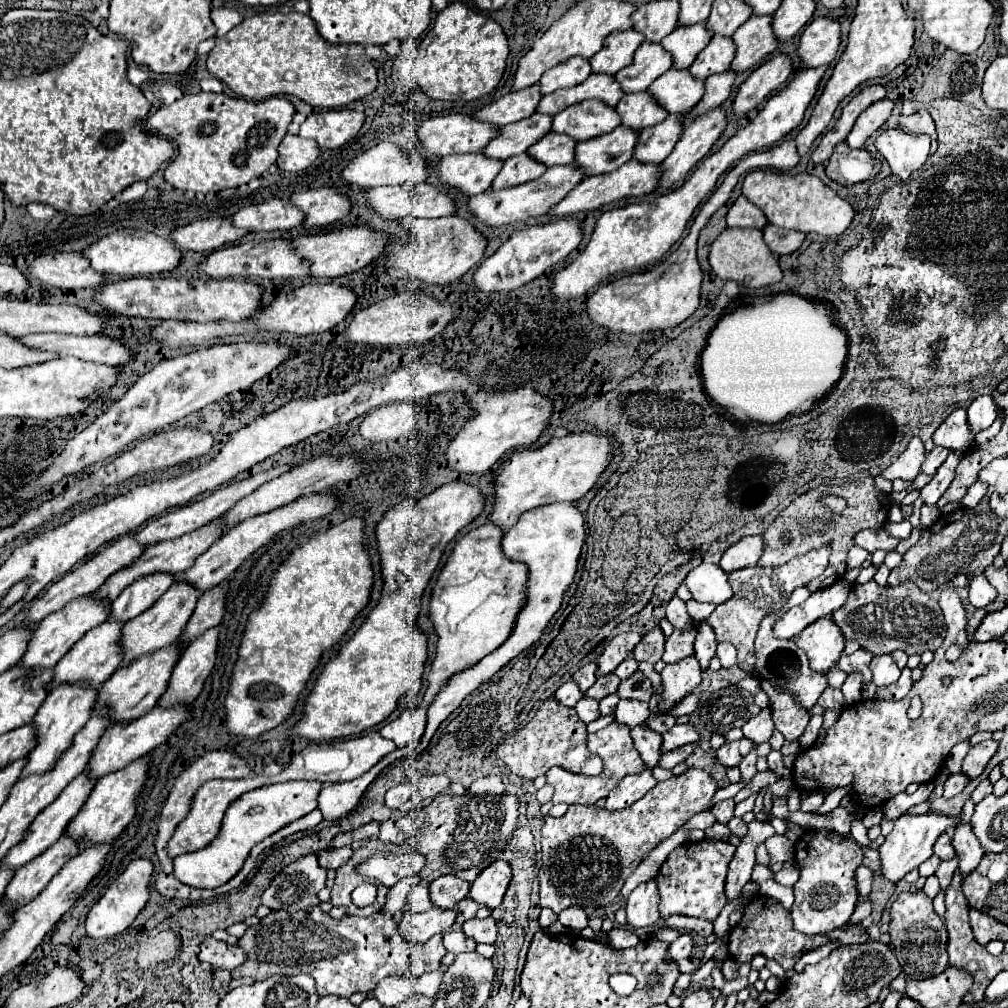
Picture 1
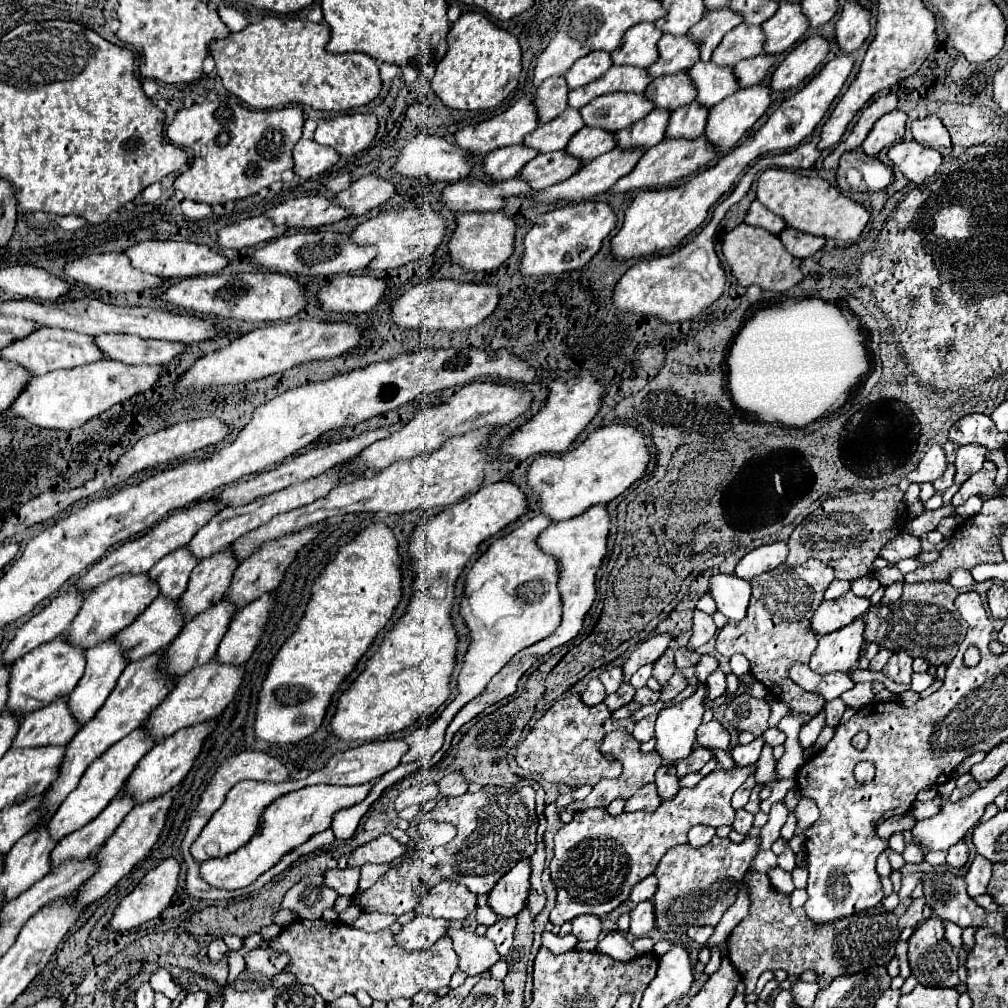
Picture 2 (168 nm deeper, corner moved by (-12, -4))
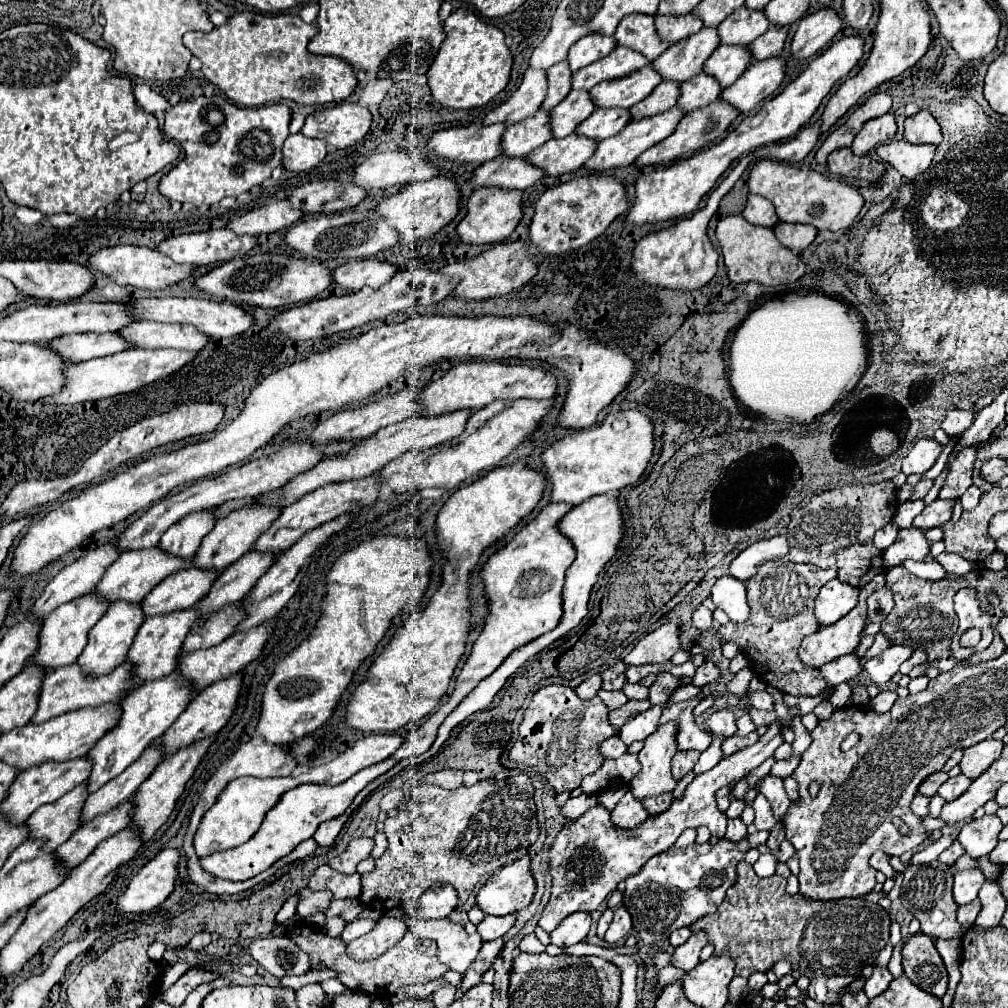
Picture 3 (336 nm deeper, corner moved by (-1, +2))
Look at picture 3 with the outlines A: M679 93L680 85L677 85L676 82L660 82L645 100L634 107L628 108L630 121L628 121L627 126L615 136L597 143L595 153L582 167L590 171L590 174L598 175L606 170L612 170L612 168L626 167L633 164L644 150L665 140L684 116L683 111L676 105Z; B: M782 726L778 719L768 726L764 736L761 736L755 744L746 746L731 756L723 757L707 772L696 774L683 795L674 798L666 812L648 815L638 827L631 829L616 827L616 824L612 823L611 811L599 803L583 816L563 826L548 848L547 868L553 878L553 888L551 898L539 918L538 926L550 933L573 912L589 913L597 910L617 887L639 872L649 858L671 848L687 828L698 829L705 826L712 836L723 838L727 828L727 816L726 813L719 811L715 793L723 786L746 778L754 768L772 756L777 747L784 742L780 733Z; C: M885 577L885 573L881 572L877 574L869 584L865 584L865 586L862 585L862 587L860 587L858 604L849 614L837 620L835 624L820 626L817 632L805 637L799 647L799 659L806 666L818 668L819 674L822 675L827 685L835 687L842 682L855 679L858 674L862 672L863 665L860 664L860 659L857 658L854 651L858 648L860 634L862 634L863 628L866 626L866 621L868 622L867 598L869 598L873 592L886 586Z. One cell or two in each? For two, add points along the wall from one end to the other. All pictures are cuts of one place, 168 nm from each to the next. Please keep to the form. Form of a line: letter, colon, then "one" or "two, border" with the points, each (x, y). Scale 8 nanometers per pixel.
A: two, border (676, 105), (649, 117), (630, 121)
B: one
C: two, border (853, 653), (840, 655), (818, 668)

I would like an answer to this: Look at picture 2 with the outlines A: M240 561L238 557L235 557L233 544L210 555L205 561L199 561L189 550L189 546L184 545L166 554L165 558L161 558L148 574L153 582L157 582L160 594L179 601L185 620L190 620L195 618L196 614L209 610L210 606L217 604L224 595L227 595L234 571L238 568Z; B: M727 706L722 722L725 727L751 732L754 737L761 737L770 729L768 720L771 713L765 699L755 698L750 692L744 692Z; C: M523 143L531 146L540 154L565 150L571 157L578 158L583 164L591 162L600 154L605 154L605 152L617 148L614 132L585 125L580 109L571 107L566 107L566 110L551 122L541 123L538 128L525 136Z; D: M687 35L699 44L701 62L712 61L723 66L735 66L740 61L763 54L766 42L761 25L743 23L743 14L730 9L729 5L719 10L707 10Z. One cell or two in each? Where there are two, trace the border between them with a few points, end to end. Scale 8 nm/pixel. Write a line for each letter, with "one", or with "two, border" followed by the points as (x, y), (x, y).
A: two, border (199, 561), (191, 570), (186, 587), (178, 600)
B: one
C: two, border (585, 125), (567, 142), (565, 149)
D: two, border (742, 23), (730, 29), (721, 38), (711, 53), (711, 60)

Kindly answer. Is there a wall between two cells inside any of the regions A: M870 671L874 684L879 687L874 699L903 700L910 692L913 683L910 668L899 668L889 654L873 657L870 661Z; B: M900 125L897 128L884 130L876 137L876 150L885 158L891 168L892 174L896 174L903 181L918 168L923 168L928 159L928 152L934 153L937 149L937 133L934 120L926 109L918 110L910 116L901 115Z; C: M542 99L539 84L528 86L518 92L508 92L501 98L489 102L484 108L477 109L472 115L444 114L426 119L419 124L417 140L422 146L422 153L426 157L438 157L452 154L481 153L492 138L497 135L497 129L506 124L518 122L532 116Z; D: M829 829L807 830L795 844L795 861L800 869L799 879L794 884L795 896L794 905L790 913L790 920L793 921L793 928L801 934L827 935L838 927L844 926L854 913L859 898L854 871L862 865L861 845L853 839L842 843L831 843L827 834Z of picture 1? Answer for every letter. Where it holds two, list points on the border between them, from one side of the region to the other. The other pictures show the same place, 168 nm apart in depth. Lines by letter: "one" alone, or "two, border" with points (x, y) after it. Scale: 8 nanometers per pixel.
A: two, border (901, 668), (900, 675), (896, 680), (879, 687)
B: two, border (899, 126), (907, 133), (925, 133), (930, 139), (931, 151)
C: two, border (470, 116), (493, 124), (497, 128)
D: one

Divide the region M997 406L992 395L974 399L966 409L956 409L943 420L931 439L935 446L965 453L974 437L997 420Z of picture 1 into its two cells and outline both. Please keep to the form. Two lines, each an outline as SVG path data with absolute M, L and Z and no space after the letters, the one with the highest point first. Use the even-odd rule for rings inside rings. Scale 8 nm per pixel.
M982 395L974 399L966 409L967 429L971 436L977 436L997 420L997 406L992 395Z
M956 409L949 414L931 437L935 446L963 453L968 451L970 445L975 442L975 436L971 436L967 429L966 417L965 409Z

